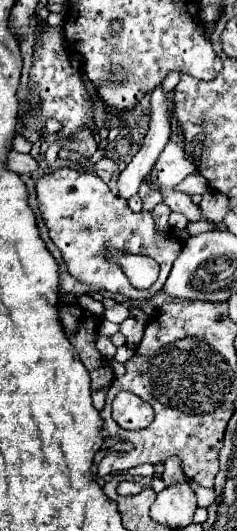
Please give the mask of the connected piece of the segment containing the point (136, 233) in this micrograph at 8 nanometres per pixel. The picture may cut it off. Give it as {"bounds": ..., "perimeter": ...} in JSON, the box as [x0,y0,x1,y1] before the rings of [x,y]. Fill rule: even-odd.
{"bounds":[36,168,182,302],"perimeter":[[[62,168],[50,176],[40,178],[36,182],[36,192],[42,218],[50,230],[50,238],[60,248],[62,258],[68,264],[68,272],[76,280],[110,294],[120,294],[134,302],[148,302],[160,292],[172,270],[172,262],[182,252],[182,242],[178,242],[172,232],[162,234],[148,210],[132,212],[128,202],[112,194],[102,178],[94,174],[82,174],[72,168]],[[106,244],[126,254],[144,254],[154,258],[160,264],[158,280],[148,290],[132,288],[124,270],[106,258]]]}

